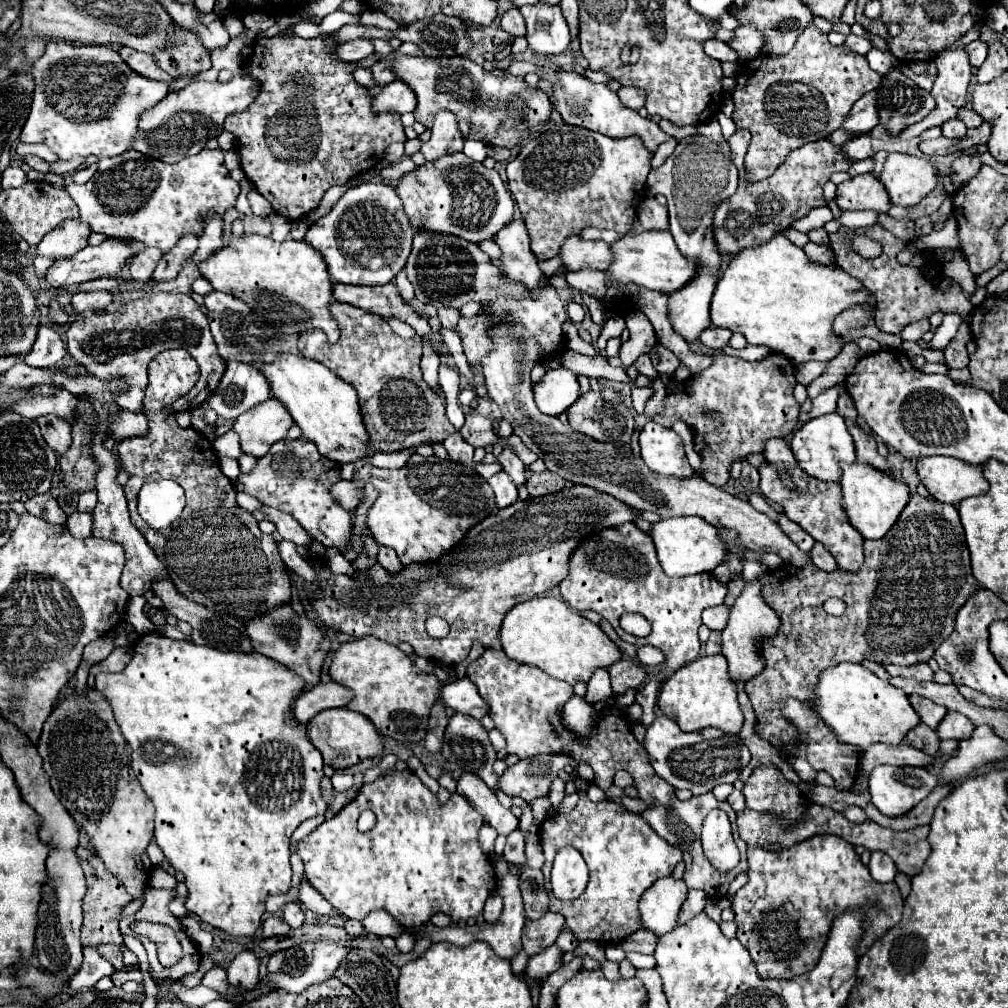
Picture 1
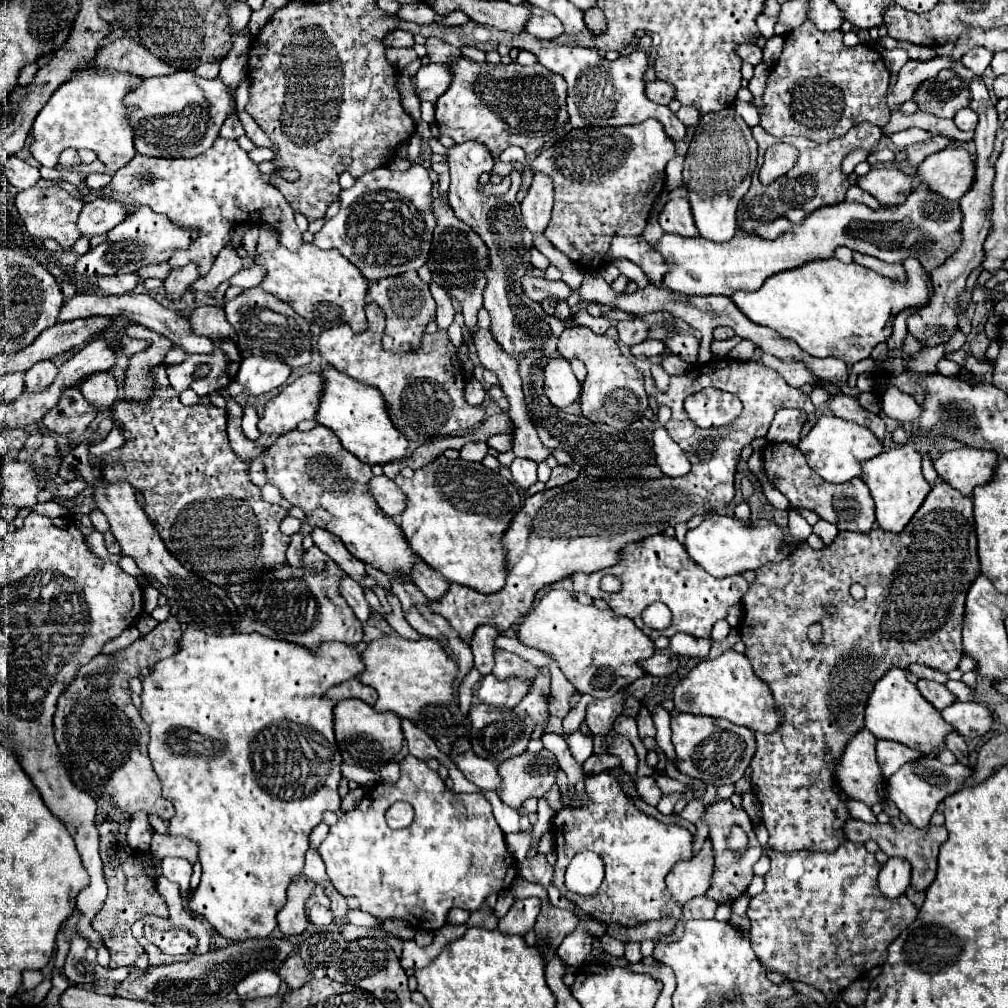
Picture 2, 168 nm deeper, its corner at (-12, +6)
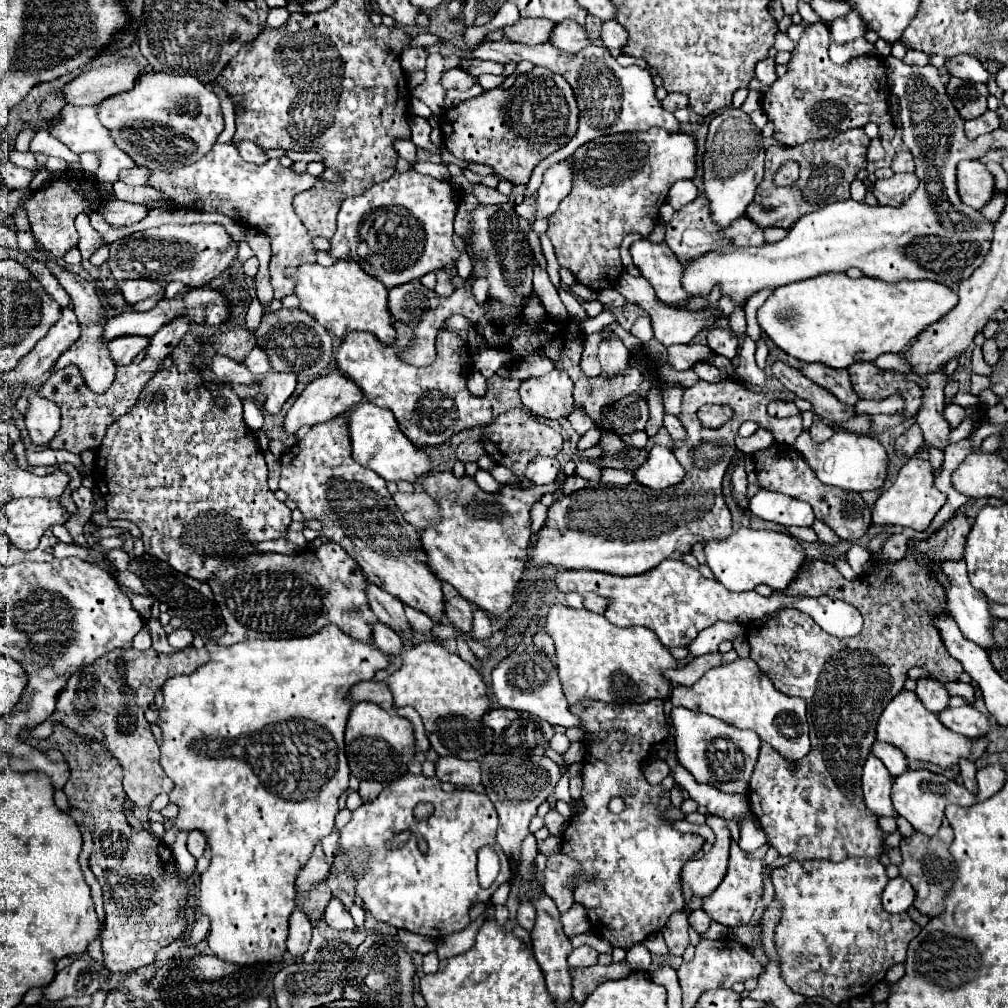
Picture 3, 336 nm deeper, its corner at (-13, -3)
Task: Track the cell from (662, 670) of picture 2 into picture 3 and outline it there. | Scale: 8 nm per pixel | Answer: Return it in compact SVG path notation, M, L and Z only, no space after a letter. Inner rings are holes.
M706 654L706 656L698 656L692 658L690 664L682 666L682 668L674 668L674 670L666 670L664 676L668 680L672 680L672 684L682 684L682 686L692 686L694 682L698 682L710 668L716 668L722 664L722 656L716 654Z

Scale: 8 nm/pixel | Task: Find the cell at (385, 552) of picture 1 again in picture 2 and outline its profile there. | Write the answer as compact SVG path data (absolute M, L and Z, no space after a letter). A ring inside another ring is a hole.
M419 557L415 559L411 573L409 573L411 581L417 585L417 589L427 597L427 599L437 599L441 595L445 595L445 587L449 585L447 579L443 579L437 571L433 571L425 561L421 561Z

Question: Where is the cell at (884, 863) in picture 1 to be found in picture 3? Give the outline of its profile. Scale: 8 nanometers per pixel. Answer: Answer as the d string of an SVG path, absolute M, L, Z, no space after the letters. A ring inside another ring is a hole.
M902 876L894 878L888 882L884 894L882 894L882 904L884 904L884 910L886 912L892 912L892 914L898 914L898 912L906 912L912 902L914 902L914 888L910 886L908 880L904 880Z

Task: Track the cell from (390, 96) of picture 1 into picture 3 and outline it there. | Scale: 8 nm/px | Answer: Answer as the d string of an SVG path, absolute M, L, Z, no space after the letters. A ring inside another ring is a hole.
M452 68L452 70L446 70L446 72L442 74L442 86L444 86L446 90L452 90L452 88L468 90L468 88L472 88L476 82L478 82L478 80L476 80L472 74L464 72L462 68Z

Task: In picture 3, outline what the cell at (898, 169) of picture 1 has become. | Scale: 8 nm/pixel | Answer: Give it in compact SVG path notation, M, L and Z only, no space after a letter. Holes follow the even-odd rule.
M978 160L960 162L958 164L958 192L964 204L980 210L994 196L994 176Z

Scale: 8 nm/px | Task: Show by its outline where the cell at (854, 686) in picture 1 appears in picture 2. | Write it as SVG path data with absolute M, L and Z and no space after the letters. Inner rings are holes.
M899 667L887 669L887 673L875 681L871 695L865 703L865 727L877 737L877 739L891 739L897 743L903 743L911 749L917 749L925 755L935 755L939 749L943 749L943 739L949 731L953 731L941 717L941 713L923 699L919 689L909 683L907 675Z

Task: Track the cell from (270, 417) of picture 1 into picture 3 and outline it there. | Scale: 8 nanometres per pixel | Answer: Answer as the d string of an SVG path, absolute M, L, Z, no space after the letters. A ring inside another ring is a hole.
M334 370L334 372L326 374L326 376L320 376L320 378L312 380L312 382L304 388L304 392L296 398L294 406L292 406L292 408L288 410L288 414L286 414L284 430L286 430L288 434L296 434L298 428L302 428L304 424L314 426L314 424L318 424L318 422L328 422L330 418L336 418L336 416L344 414L346 410L358 406L358 404L362 402L362 398L364 398L364 394L362 394L362 390L358 390L356 382L354 382L352 378L348 380L346 376L342 376L340 370Z

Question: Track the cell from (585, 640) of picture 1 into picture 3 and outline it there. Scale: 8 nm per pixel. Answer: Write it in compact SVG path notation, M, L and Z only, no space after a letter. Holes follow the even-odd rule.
M560 604L550 608L542 626L556 644L558 674L570 704L582 698L620 704L644 704L654 698L668 698L670 680L664 678L664 670L676 668L678 660L660 644L654 632L642 626L618 628L602 614L594 614L584 608L574 610Z

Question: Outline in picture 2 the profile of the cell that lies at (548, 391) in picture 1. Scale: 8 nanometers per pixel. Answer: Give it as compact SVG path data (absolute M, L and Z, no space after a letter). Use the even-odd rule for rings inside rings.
M551 359L545 367L545 395L549 401L563 409L575 403L581 395L581 383L573 375L567 359Z

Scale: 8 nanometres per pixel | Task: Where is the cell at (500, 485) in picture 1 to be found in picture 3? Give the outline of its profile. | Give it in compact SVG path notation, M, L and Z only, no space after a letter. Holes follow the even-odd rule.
M534 458L526 468L526 476L538 486L552 484L558 472L560 472L560 464L556 458Z

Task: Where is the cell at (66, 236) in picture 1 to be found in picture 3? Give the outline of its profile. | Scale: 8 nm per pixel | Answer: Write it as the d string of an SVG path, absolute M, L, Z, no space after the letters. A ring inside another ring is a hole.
M110 200L100 206L100 212L112 226L130 226L148 216L150 208L144 204L130 204L122 200Z

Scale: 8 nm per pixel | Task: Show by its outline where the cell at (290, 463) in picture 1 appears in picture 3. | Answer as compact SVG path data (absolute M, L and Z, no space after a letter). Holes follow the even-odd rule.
M338 416L328 422L312 426L302 440L298 440L290 450L284 452L280 490L284 490L288 498L292 498L298 504L298 510L304 514L306 520L322 522L324 526L322 536L328 538L330 542L340 544L346 550L346 554L360 564L360 568L364 570L366 578L372 584L400 598L406 606L424 612L434 622L442 622L446 618L442 584L426 562L426 552L422 548L420 534L402 518L396 502L392 500L392 494L386 490L386 480L380 478L376 472L356 464L356 460L352 458L350 430L346 424L346 416Z

